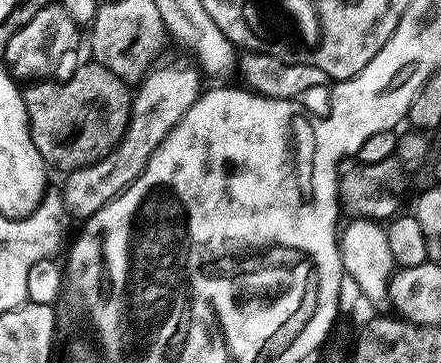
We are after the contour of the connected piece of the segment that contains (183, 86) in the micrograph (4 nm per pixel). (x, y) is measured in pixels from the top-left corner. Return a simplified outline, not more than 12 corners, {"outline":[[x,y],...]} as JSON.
{"outline":[[193,64],[151,68],[104,159],[60,185],[71,218],[116,199],[203,92]]}

